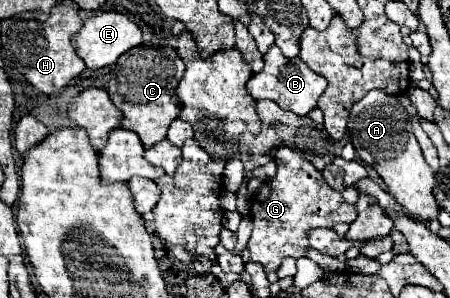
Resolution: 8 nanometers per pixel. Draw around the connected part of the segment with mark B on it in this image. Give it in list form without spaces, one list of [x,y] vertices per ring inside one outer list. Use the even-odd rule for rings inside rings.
[[[275,44],[267,50],[267,54],[263,58],[265,58],[265,68],[259,74],[253,74],[249,78],[247,92],[255,100],[269,98],[269,100],[277,102],[283,110],[289,110],[293,114],[299,114],[299,116],[309,114],[317,106],[319,96],[325,92],[327,80],[321,74],[315,74],[307,64],[303,64],[301,58],[285,58],[283,52]]]

